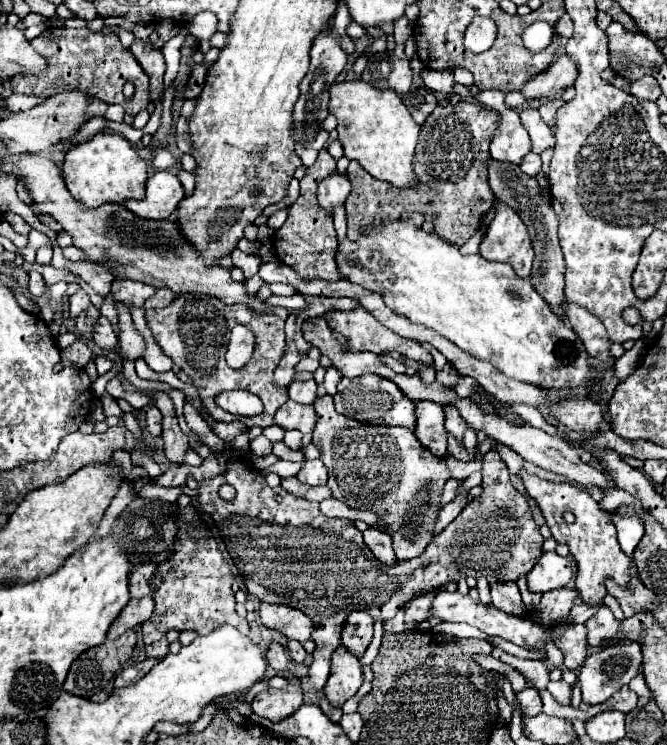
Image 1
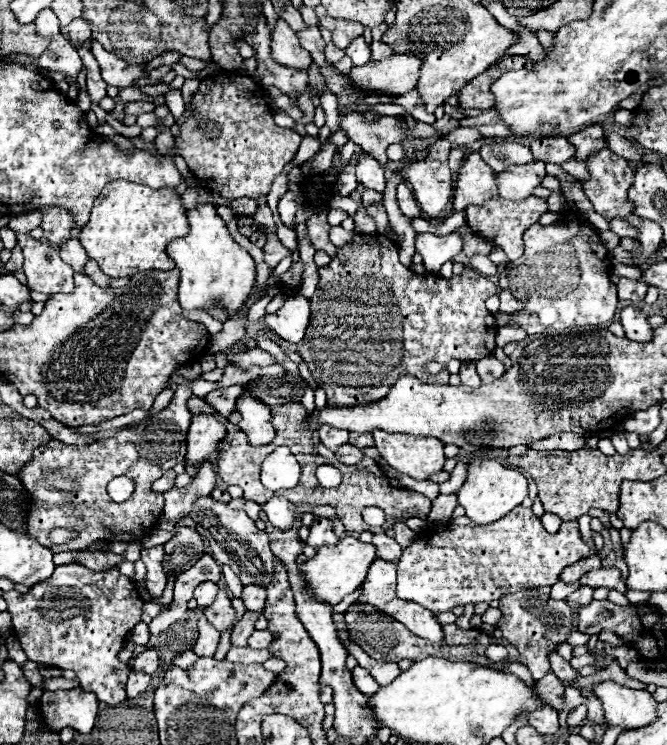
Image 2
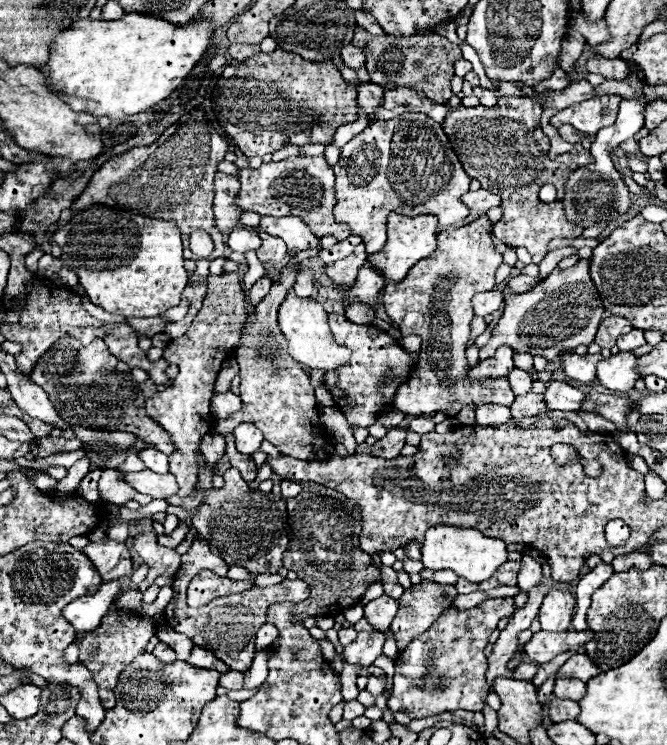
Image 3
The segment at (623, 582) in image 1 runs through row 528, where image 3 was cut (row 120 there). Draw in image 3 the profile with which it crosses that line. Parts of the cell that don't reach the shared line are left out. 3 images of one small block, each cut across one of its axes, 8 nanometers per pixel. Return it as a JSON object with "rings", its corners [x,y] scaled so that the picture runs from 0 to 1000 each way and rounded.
{"rings":[[[924,126],[876,134],[870,140],[840,148],[834,156],[825,158],[825,166],[834,172],[840,172],[843,166],[855,166],[867,177],[894,180],[897,174],[918,169],[924,164],[924,150],[927,150],[930,134],[933,132]]]}

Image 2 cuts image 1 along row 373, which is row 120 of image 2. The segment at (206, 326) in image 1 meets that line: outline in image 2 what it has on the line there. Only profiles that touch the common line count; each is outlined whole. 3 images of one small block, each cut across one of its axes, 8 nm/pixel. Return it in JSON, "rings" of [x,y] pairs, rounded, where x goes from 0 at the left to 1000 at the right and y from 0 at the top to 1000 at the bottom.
{"rings":[[[342,94],[312,102],[282,140],[291,158],[279,158],[267,183],[261,183],[261,204],[279,215],[288,234],[339,266],[387,266],[402,260],[411,236],[441,215],[450,196],[453,183],[447,177],[411,166],[396,123],[375,102]]]}

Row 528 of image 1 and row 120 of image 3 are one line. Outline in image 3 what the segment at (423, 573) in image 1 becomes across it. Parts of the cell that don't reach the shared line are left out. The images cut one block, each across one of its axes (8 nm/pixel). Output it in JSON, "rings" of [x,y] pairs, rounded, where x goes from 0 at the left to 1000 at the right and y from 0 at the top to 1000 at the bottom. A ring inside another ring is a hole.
{"rings":[[[414,64],[408,72],[384,72],[372,81],[348,81],[321,121],[321,145],[327,161],[333,164],[336,174],[354,188],[354,196],[372,209],[396,209],[408,207],[426,196],[456,196],[456,193],[495,193],[504,174],[516,166],[537,161],[537,121],[525,118],[510,94],[498,83],[468,86],[453,81],[444,72],[426,70]],[[753,129],[741,145],[687,142],[684,148],[675,148],[663,164],[663,172],[702,236],[714,239],[723,252],[753,263],[756,290],[741,303],[741,317],[759,330],[789,333],[798,341],[801,354],[810,354],[819,344],[819,330],[828,319],[867,319],[876,311],[873,303],[849,295],[843,277],[846,263],[837,260],[834,271],[816,274],[807,266],[810,252],[816,247],[843,252],[861,228],[888,220],[888,209],[873,193],[834,209],[834,215],[816,209],[816,204],[822,204],[822,183],[810,172],[810,153],[813,142],[792,129]]]}

